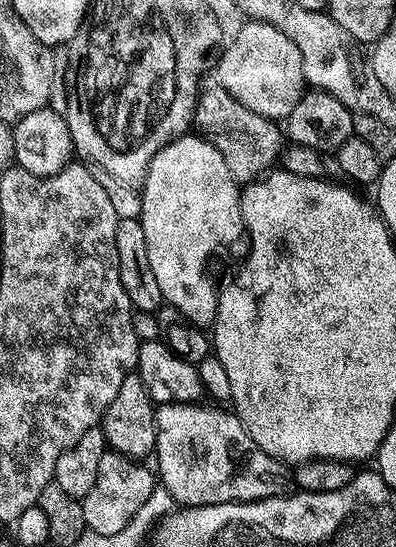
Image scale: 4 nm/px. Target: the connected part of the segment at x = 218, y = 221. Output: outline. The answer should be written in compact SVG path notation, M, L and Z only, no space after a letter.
M197 134L179 136L171 144L165 144L148 166L140 219L144 226L144 239L148 242L148 262L152 266L152 275L160 285L163 301L184 314L184 318L188 318L188 322L197 328L209 329L218 313L219 289L216 284L214 288L210 281L206 263L217 250L218 244L234 244L244 236L240 185L232 178L232 174L228 174L228 165L220 150Z

